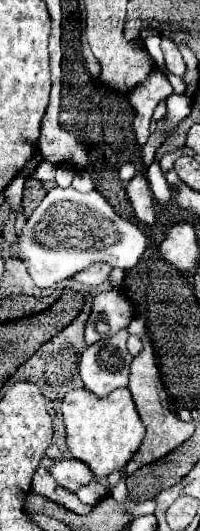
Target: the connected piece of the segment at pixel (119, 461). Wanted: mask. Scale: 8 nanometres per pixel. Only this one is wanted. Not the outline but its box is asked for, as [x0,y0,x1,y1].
[62,387,146,479]

